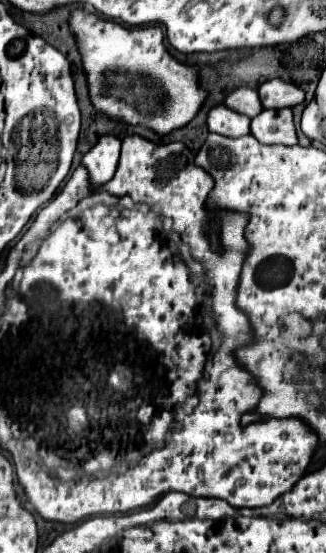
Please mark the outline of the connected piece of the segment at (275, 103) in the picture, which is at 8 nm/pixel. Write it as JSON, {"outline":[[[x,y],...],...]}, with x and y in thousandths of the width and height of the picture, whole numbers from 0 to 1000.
{"outline":[[[831,143],[794,157],[794,175],[813,197],[868,197],[929,186],[936,168],[899,150],[874,150],[868,143]]]}

